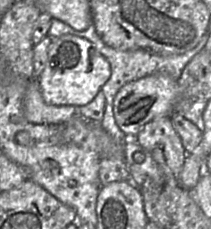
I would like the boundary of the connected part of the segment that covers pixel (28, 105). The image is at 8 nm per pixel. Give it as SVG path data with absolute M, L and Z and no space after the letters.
M31 78L23 97L25 118L34 124L60 124L78 113L80 107L50 105L43 99L39 78Z

